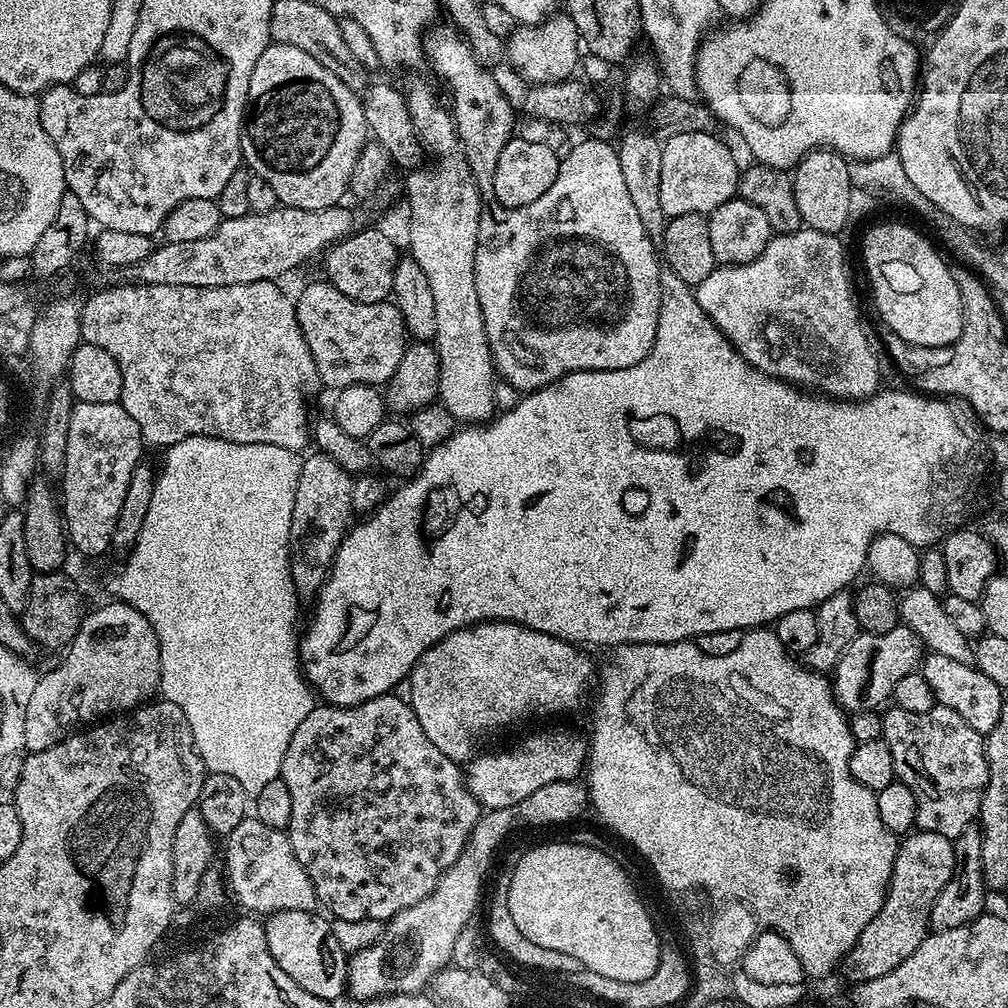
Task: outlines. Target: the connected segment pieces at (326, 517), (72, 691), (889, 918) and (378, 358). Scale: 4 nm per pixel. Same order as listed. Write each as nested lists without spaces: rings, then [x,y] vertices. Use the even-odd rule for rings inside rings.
[[[316,450],[313,453],[313,456],[305,455],[303,457],[298,474],[298,490],[294,490],[294,514],[290,518],[292,581],[296,587],[297,597],[300,598],[315,597],[320,587],[328,581],[328,574],[332,570],[338,546],[344,541],[344,536],[354,520],[351,506],[353,473],[342,470],[342,466],[338,466],[334,458],[324,455],[323,452]]]
[[[111,602],[87,613],[78,634],[67,645],[68,653],[57,668],[41,675],[34,686],[34,695],[26,705],[24,748],[28,752],[41,752],[54,746],[73,730],[91,725],[109,714],[123,714],[151,701],[160,692],[160,647],[158,638],[138,610],[129,604]]]
[[[913,831],[899,841],[894,866],[888,883],[888,893],[882,902],[882,910],[858,934],[858,942],[844,955],[842,972],[848,982],[861,984],[882,974],[890,974],[918,950],[918,946],[930,934],[930,910],[942,894],[942,886],[950,882],[956,869],[956,846],[942,834]]]
[[[327,282],[306,285],[301,290],[300,297],[295,297],[294,303],[298,326],[310,346],[310,354],[316,363],[316,375],[321,385],[329,384],[332,390],[339,390],[351,384],[387,385],[394,370],[398,370],[398,362],[402,362],[406,347],[404,319],[395,303],[354,302],[354,298],[346,298],[342,290]]]

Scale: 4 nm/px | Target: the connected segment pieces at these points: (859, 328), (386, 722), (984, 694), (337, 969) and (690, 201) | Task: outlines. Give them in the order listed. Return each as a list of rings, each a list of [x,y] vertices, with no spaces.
[[[802,227],[797,232],[782,232],[773,235],[768,241],[766,250],[758,254],[756,258],[745,264],[725,264],[716,267],[710,274],[710,278],[703,280],[701,284],[695,285],[694,291],[698,306],[718,326],[718,330],[727,340],[736,347],[736,353],[752,368],[759,372],[765,372],[767,376],[773,376],[775,380],[785,380],[787,384],[794,384],[804,390],[819,390],[829,398],[841,400],[862,401],[876,395],[881,391],[880,384],[880,360],[864,333],[864,324],[860,321],[860,308],[856,305],[856,292],[852,289],[852,272],[848,269],[848,256],[844,253],[844,244],[839,235],[831,232],[819,232],[813,228]]]
[[[394,695],[379,696],[378,698],[370,698],[361,704],[354,706],[338,706],[337,704],[317,703],[316,707],[310,710],[310,714],[306,714],[306,718],[302,718],[302,722],[298,725],[298,730],[294,730],[294,738],[290,738],[290,746],[286,746],[286,758],[282,762],[282,770],[280,771],[280,779],[286,782],[286,787],[290,789],[291,809],[290,822],[287,826],[288,841],[290,846],[294,846],[294,854],[298,858],[298,862],[302,862],[302,870],[306,870],[306,874],[310,874],[310,882],[314,882],[314,890],[316,898],[321,909],[327,910],[336,920],[370,920],[373,922],[387,922],[392,917],[397,916],[402,910],[406,910],[410,906],[414,906],[418,902],[422,902],[422,898],[426,898],[436,889],[436,884],[440,881],[440,877],[444,875],[444,871],[450,866],[454,866],[454,862],[464,853],[464,847],[468,845],[468,839],[472,836],[472,831],[476,829],[476,824],[480,821],[482,815],[482,805],[476,801],[472,791],[468,789],[468,782],[465,773],[462,771],[461,765],[446,757],[422,730],[421,723],[415,717],[414,710],[410,704],[399,701]]]
[[[928,652],[923,657],[919,672],[926,678],[930,690],[934,690],[937,705],[954,710],[966,721],[966,726],[974,726],[981,734],[994,730],[998,722],[998,714],[1002,714],[1002,706],[1006,702],[1006,692],[986,674],[982,674],[972,664],[954,662],[954,658],[946,658],[946,654]]]
[[[306,910],[271,913],[263,921],[266,946],[270,946],[274,962],[278,962],[278,966],[282,966],[282,970],[286,970],[286,974],[290,974],[290,978],[294,978],[294,982],[298,982],[298,986],[306,990],[306,994],[314,994],[314,998],[335,1002],[340,995],[345,995],[348,986],[349,957],[342,950],[342,946],[333,943],[330,947],[332,924],[327,915],[320,915],[324,914]]]
[[[674,134],[667,137],[662,145],[661,206],[668,218],[678,214],[710,214],[739,193],[741,165],[736,165],[735,154],[716,137],[716,134]]]

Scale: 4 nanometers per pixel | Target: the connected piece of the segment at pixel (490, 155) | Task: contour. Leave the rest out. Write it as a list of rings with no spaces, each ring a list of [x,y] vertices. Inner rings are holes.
[[[448,22],[438,28],[427,37],[426,56],[430,64],[432,60],[437,74],[448,83],[448,88],[452,91],[450,111],[460,136],[460,147],[465,152],[476,185],[481,190],[488,190],[492,187],[492,172],[496,169],[496,128],[514,127],[516,116],[512,113],[512,104],[508,101],[507,94],[488,73],[491,71],[478,62],[460,29]]]

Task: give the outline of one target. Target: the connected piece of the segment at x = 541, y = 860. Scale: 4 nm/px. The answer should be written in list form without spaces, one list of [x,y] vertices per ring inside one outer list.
[[[575,842],[540,844],[521,854],[506,887],[510,918],[514,918],[514,926],[518,926],[530,942],[538,942],[538,946],[546,946],[546,950],[571,954],[578,958],[581,969],[602,974],[602,978],[614,978],[614,982],[646,982],[646,978],[658,970],[661,933],[656,933],[651,914],[644,909],[619,862],[607,856],[600,846]]]

